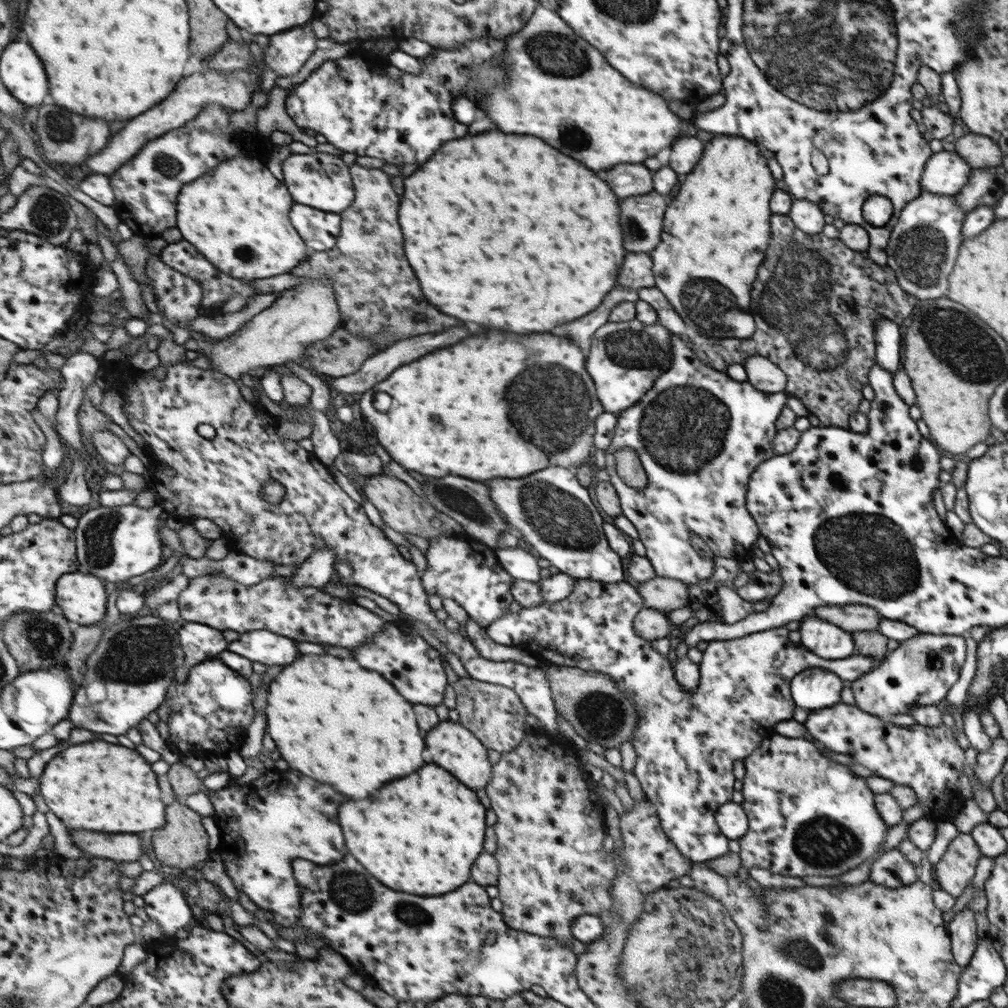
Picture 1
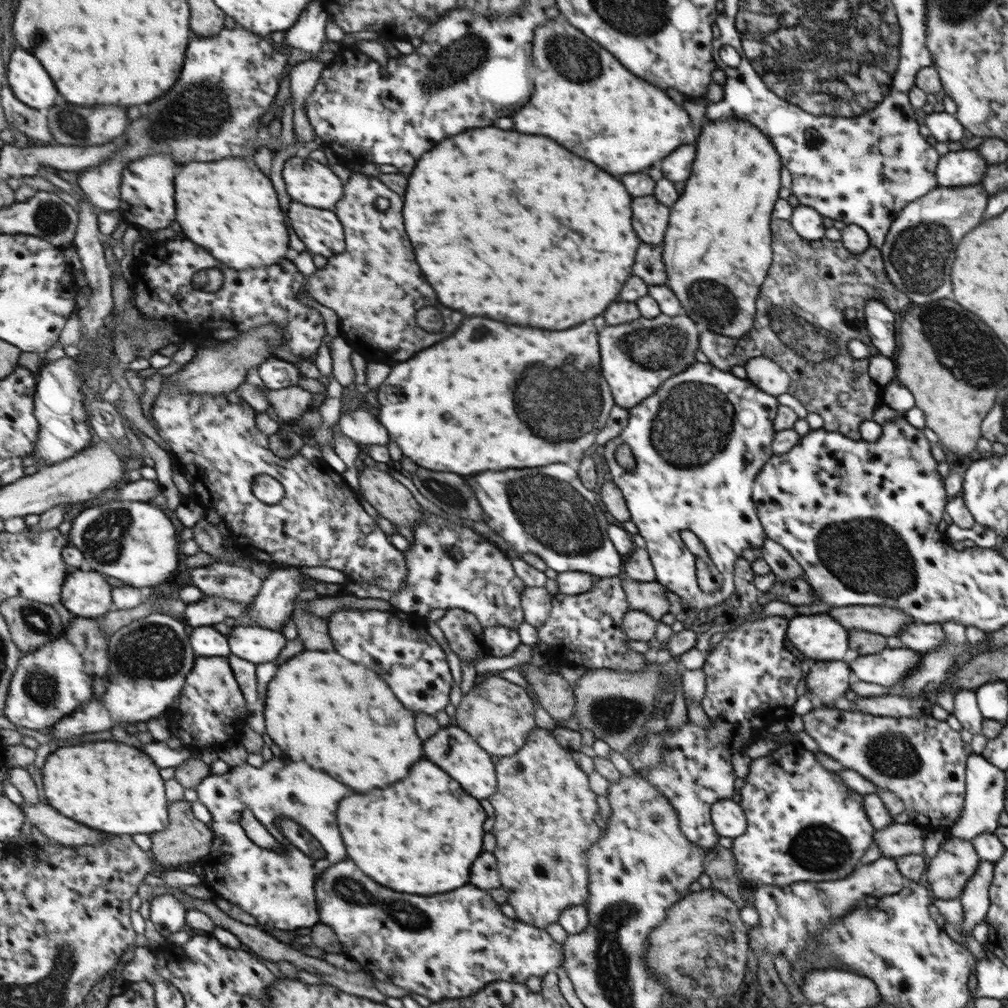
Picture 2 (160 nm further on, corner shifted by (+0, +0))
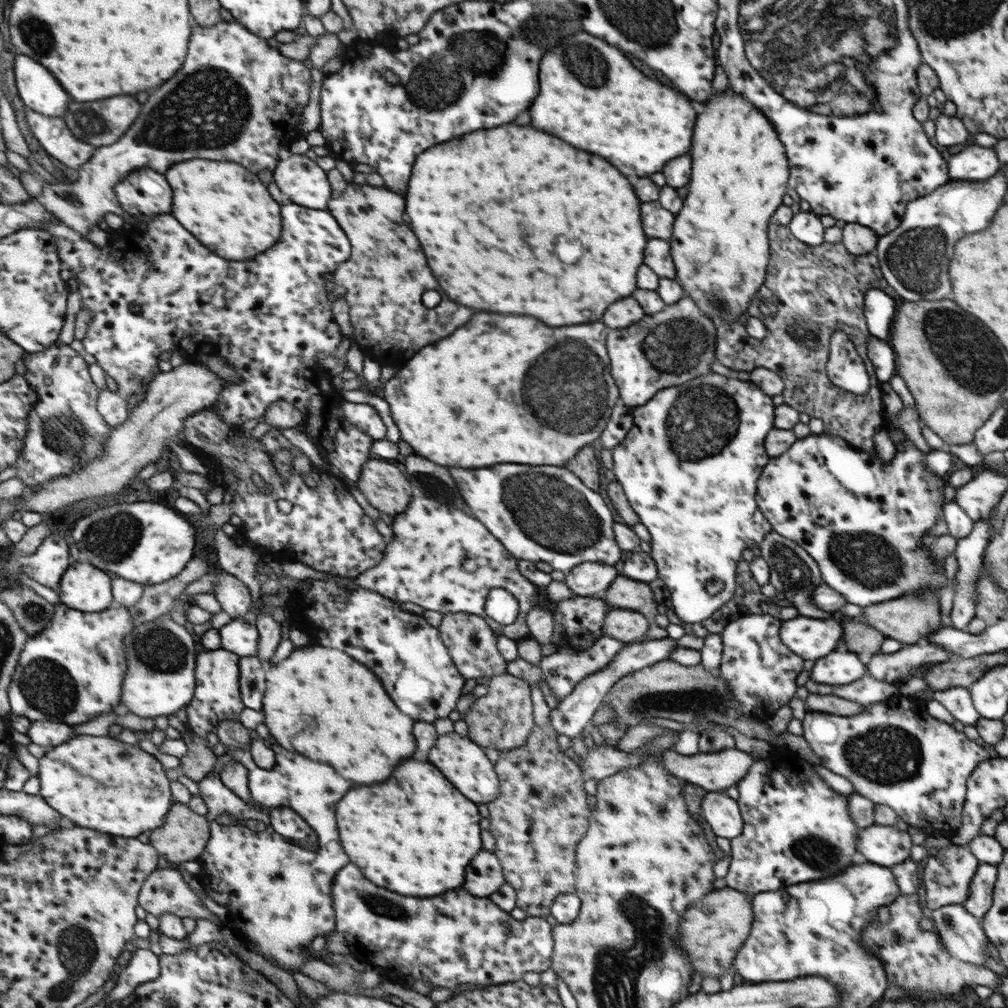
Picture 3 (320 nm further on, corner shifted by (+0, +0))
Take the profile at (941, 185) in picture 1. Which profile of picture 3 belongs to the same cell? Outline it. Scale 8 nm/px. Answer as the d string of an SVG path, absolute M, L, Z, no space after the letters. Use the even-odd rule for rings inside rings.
M969 145L950 155L948 169L953 181L985 181L999 173L1000 159L992 147Z

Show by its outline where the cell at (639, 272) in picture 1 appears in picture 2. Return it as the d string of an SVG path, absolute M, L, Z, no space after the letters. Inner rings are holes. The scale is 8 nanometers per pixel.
M639 244L633 264L633 274L641 276L649 285L666 283L664 264L661 258L662 248L659 245Z

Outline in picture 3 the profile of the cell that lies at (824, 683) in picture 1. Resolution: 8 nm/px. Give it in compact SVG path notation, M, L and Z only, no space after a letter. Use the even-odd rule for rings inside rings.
M834 650L829 655L809 664L807 675L822 686L843 686L857 678L865 678L868 670L853 652Z

